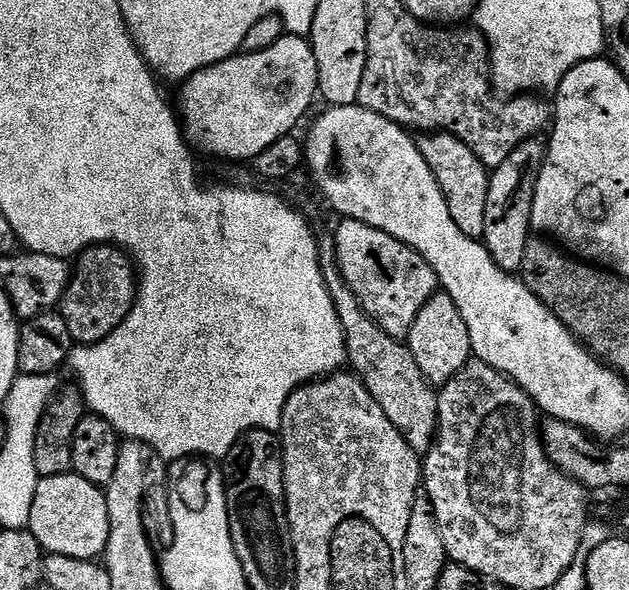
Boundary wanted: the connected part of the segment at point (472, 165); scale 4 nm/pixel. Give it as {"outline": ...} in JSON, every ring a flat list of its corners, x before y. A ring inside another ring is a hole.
{"outline":[[450,133,421,135,416,138,416,143,423,159,427,159,427,167,431,167,431,175,435,175,447,199,451,219,457,224,459,231,463,231,463,235,481,241,487,215,487,187,490,170,485,168,479,155,475,155,475,151,471,151,471,147,463,143,463,139]]}

